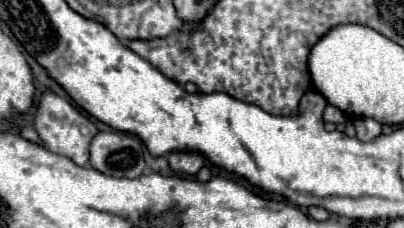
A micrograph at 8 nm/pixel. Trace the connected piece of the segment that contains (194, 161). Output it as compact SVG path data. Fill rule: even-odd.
M170 153L168 155L170 169L180 175L196 175L204 165L202 155L198 153Z

